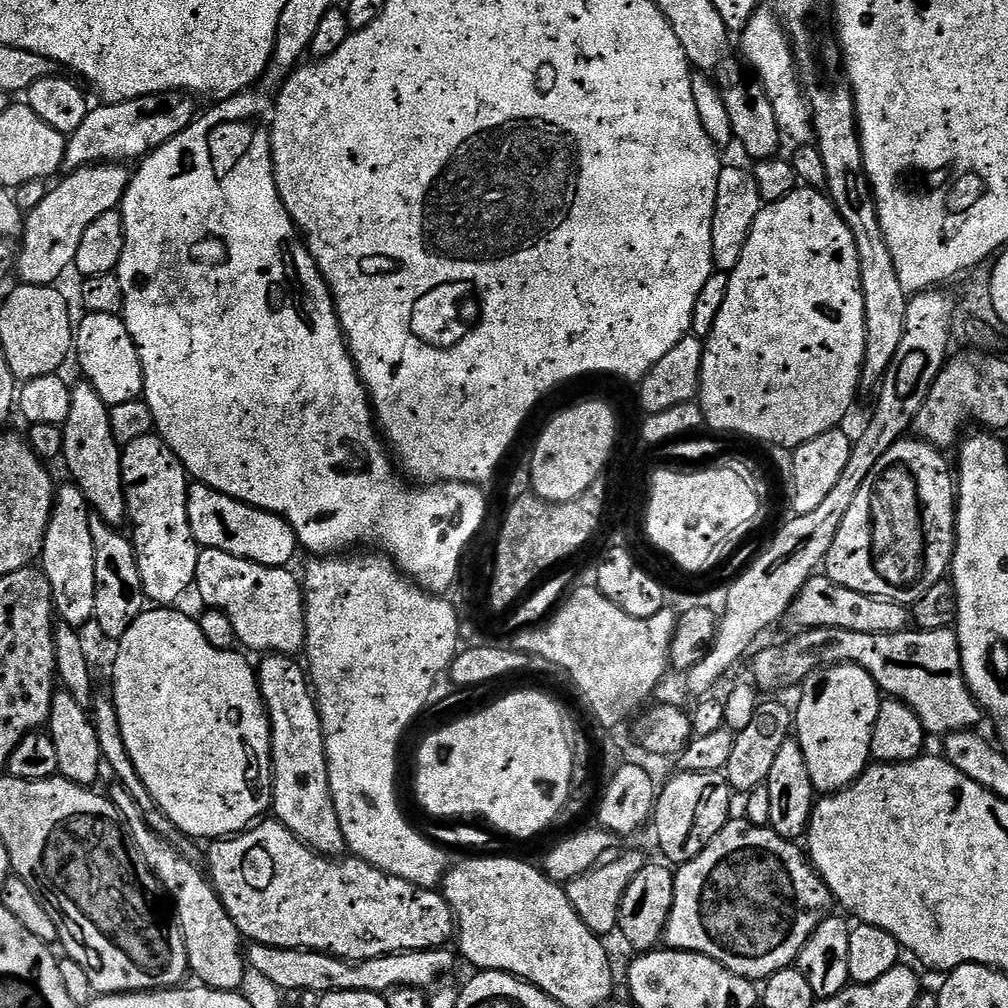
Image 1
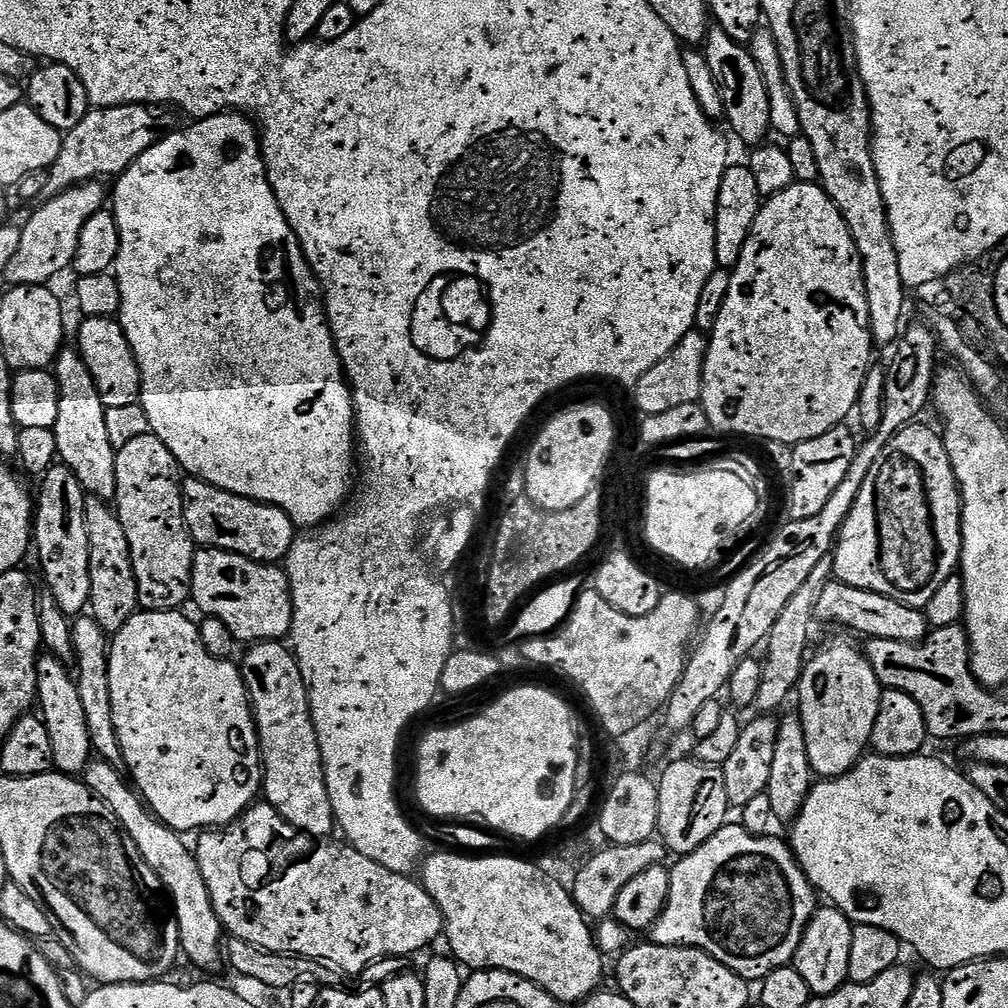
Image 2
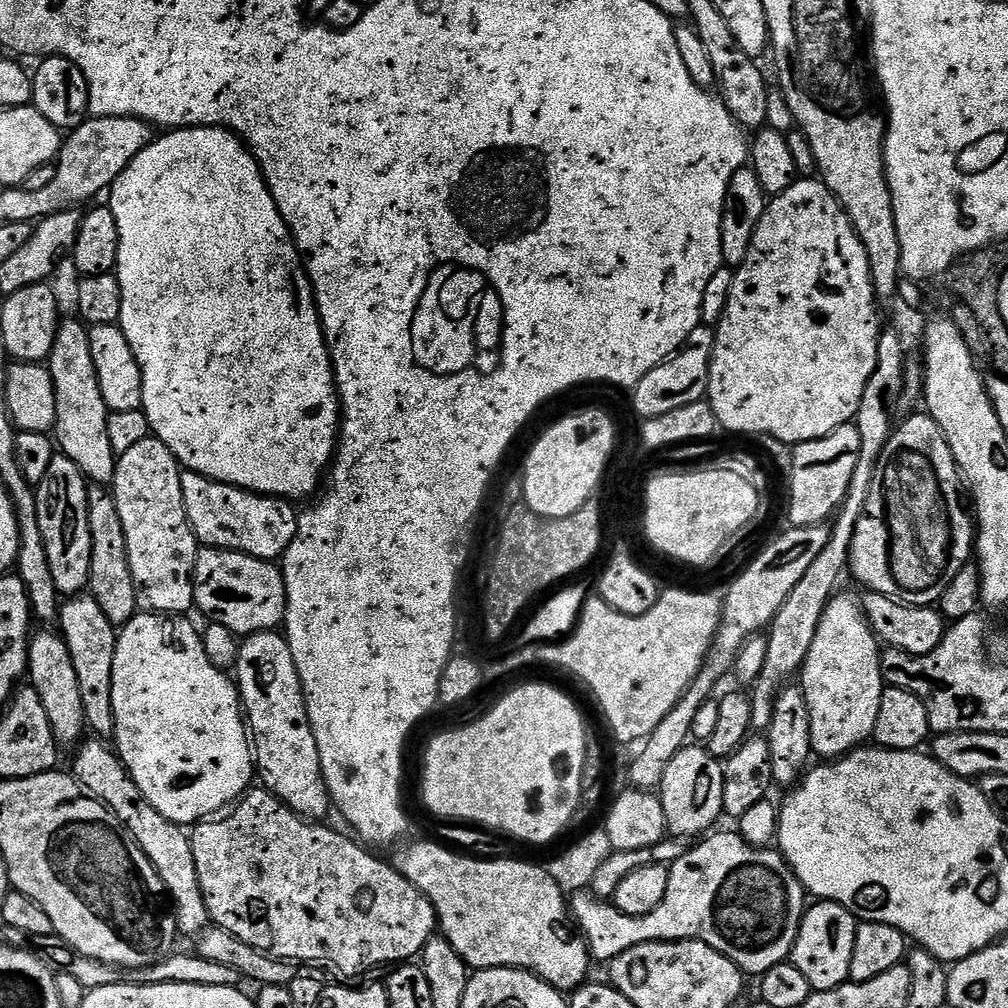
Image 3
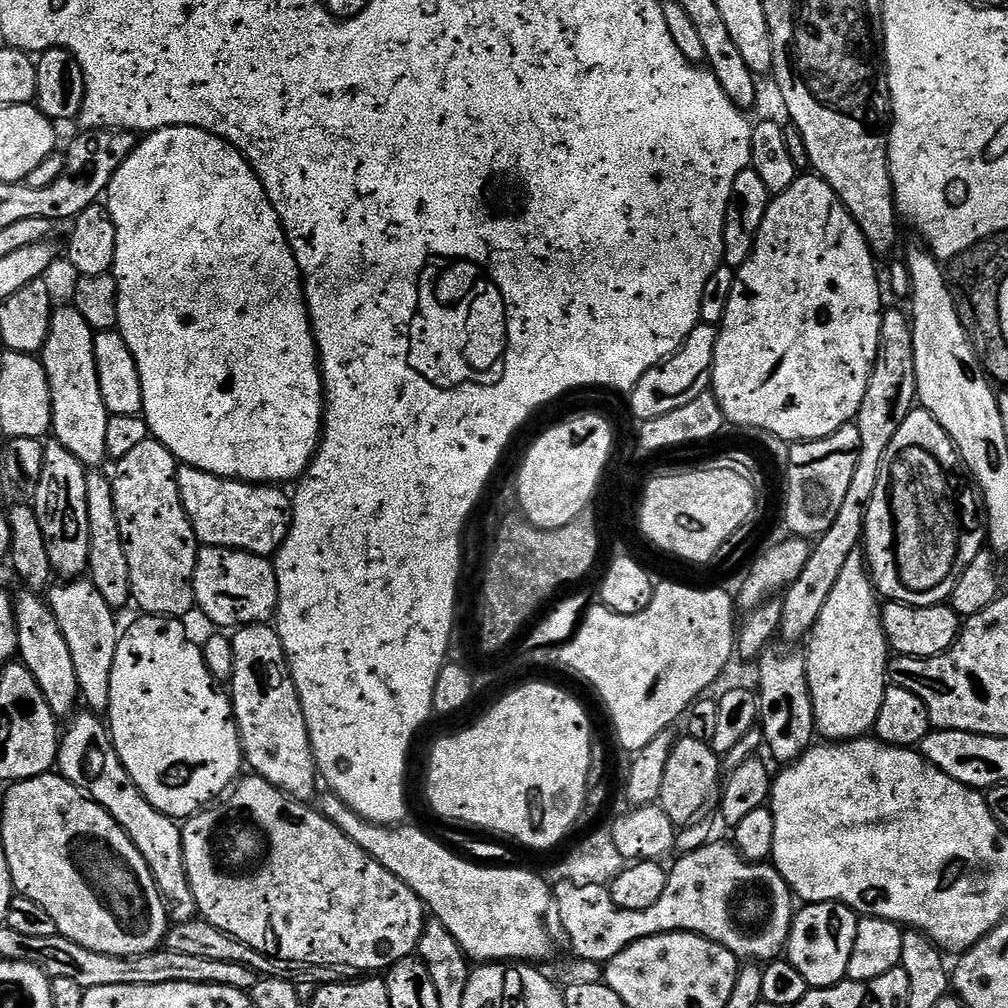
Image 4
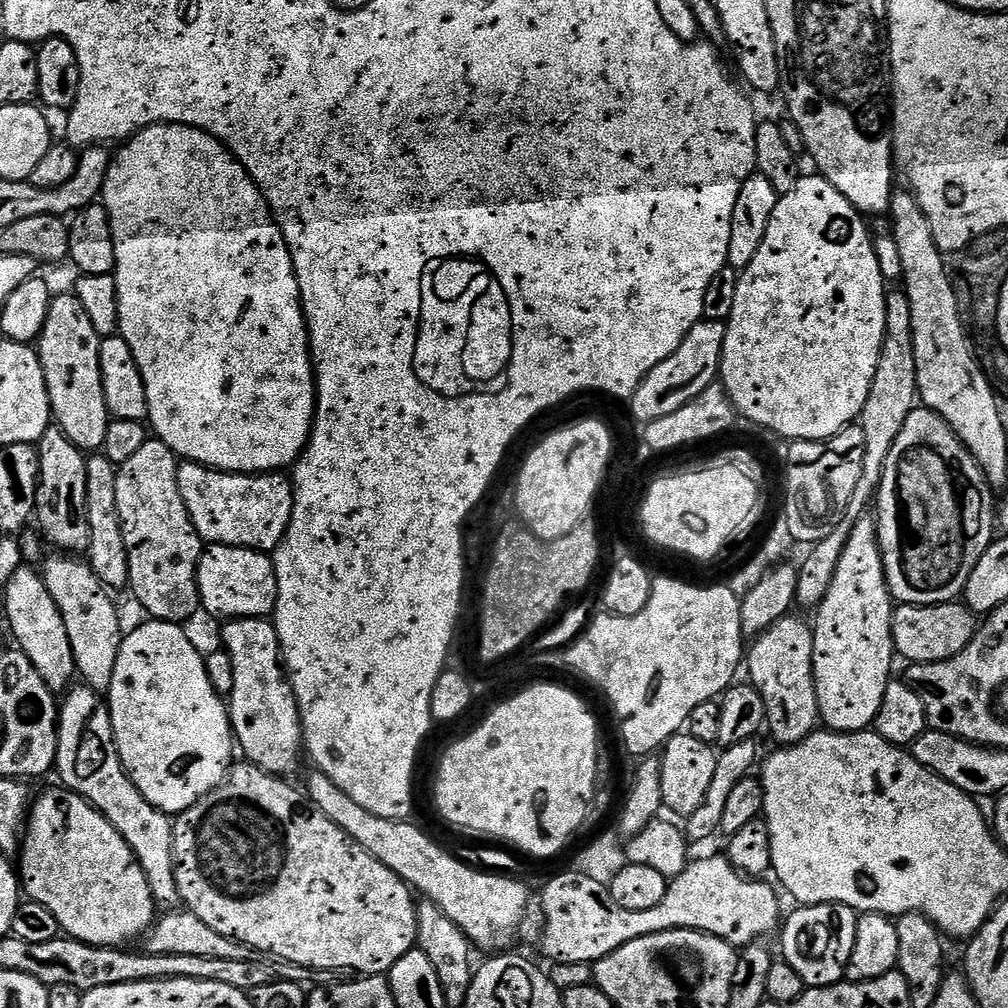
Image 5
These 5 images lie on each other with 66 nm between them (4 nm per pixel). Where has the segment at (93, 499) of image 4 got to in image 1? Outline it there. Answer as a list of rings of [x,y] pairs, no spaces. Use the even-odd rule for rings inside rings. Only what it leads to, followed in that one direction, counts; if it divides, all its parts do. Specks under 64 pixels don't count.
[[[95,514],[89,515],[88,521],[90,538],[94,538],[94,624],[95,627],[100,627],[102,635],[109,636],[112,642],[119,642],[146,608],[136,552],[132,549],[131,539],[125,533],[123,536],[119,527],[107,524]]]

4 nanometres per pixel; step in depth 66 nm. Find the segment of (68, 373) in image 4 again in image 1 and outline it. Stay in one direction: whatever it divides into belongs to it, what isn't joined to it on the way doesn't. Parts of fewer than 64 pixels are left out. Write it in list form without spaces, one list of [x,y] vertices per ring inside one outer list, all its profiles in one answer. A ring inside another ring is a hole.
[[[86,382],[72,388],[72,401],[68,421],[63,424],[63,463],[68,463],[68,472],[76,487],[82,490],[89,509],[107,524],[120,526],[128,515],[128,503],[124,497],[124,483],[120,469],[121,445],[117,444],[110,430],[109,405],[98,398],[95,390]]]

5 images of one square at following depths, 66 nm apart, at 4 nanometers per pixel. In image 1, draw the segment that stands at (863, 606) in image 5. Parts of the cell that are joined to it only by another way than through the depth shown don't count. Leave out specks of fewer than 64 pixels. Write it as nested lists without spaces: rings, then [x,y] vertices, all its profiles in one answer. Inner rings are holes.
[[[834,664],[810,673],[802,691],[800,701],[794,704],[794,739],[802,746],[810,782],[817,793],[840,792],[850,787],[872,760],[870,738],[882,693],[874,678],[853,664]]]

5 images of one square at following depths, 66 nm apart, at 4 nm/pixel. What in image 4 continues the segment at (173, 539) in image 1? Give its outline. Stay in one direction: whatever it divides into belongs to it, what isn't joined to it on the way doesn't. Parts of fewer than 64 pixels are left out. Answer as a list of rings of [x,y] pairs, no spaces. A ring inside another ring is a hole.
[[[149,438],[132,453],[126,454],[126,458],[115,461],[114,467],[116,472],[111,473],[114,506],[118,510],[118,526],[124,539],[126,562],[130,566],[132,600],[141,608],[141,613],[150,616],[187,617],[187,612],[196,608],[196,595],[192,583],[198,541],[192,528],[192,519],[184,509],[180,487],[176,481],[178,461],[166,445],[160,444],[155,438]]]

